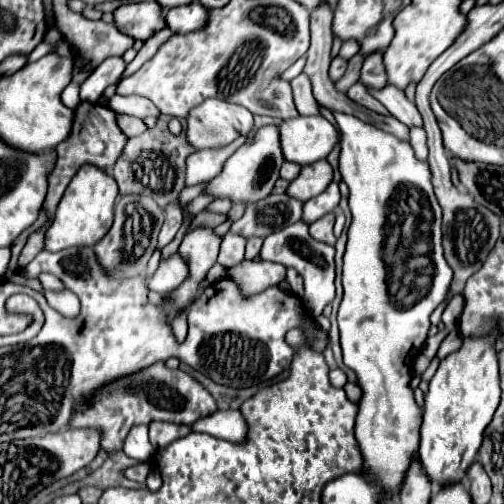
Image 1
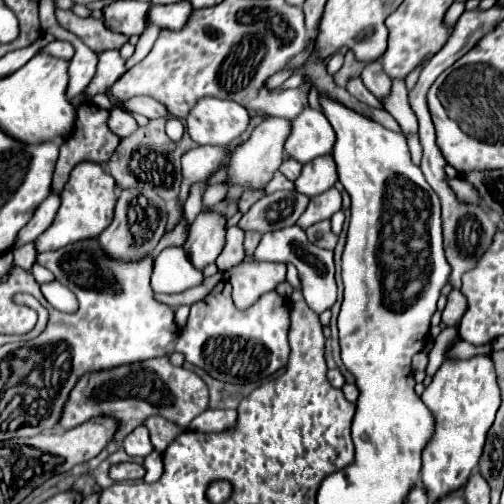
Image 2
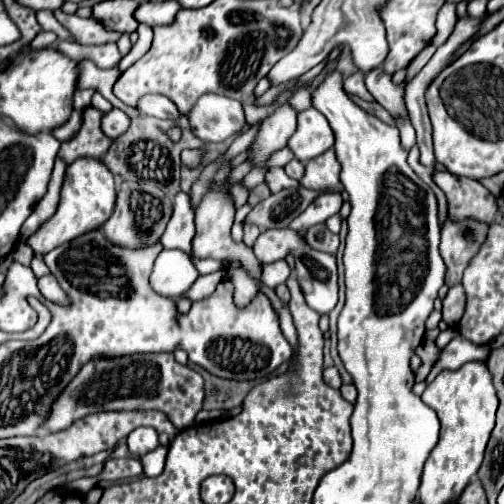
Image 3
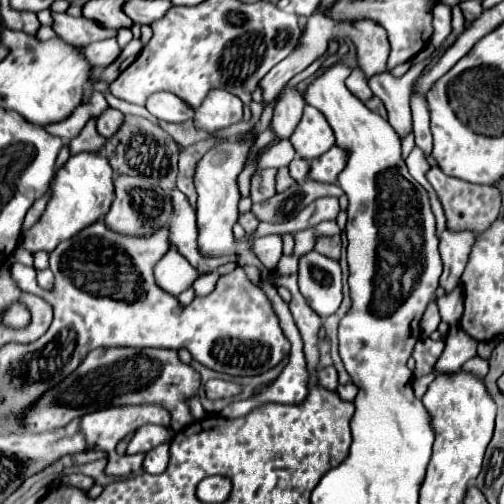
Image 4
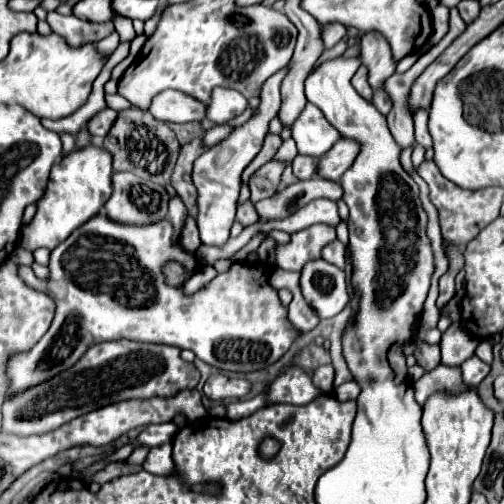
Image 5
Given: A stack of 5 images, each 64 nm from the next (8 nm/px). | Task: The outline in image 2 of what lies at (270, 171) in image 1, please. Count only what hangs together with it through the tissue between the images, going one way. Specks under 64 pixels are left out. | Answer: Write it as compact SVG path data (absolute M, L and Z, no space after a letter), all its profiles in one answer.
M268 118L264 122L260 122L252 136L236 146L230 162L228 162L228 178L226 178L226 184L228 186L242 186L244 190L248 192L256 192L256 190L264 190L266 184L274 178L276 170L280 168L282 164L282 158L284 158L284 142L286 142L286 136L290 132L290 122L284 120L284 118Z

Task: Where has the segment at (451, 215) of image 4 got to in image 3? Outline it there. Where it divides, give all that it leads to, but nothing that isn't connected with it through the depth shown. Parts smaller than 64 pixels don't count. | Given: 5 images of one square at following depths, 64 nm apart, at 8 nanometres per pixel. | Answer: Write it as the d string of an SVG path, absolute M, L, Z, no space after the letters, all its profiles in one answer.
M436 172L434 182L448 198L448 212L454 218L478 218L482 222L492 222L496 214L494 196L476 180L452 176L450 172Z

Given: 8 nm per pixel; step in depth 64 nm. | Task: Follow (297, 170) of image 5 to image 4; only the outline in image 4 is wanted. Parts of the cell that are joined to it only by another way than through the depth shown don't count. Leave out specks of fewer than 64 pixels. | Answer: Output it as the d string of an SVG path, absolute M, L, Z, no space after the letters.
M296 156L296 158L290 162L288 170L290 170L290 176L292 176L296 182L308 180L308 162L306 162L306 160L302 160L302 158Z

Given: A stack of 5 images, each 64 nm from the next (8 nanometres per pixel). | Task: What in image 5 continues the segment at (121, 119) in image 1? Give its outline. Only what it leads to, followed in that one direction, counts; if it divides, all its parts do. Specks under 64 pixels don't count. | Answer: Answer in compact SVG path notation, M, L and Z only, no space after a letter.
M106 108L106 110L102 110L102 112L98 112L88 124L86 124L86 128L90 130L90 134L92 136L98 136L98 138L104 138L104 136L108 136L108 132L110 132L110 128L112 128L112 124L116 122L116 110L112 110L112 108Z

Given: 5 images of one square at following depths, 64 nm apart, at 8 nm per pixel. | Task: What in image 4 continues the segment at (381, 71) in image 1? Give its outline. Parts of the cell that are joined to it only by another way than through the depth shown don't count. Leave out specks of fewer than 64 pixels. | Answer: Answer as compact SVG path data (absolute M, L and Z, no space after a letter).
M428 60L411 66L408 72L400 78L392 76L390 72L382 72L382 74L368 78L368 86L370 86L372 94L378 96L382 100L382 104L386 106L388 122L392 124L392 128L398 132L400 138L404 138L412 130L410 104L408 104L410 88L426 64L428 64Z

